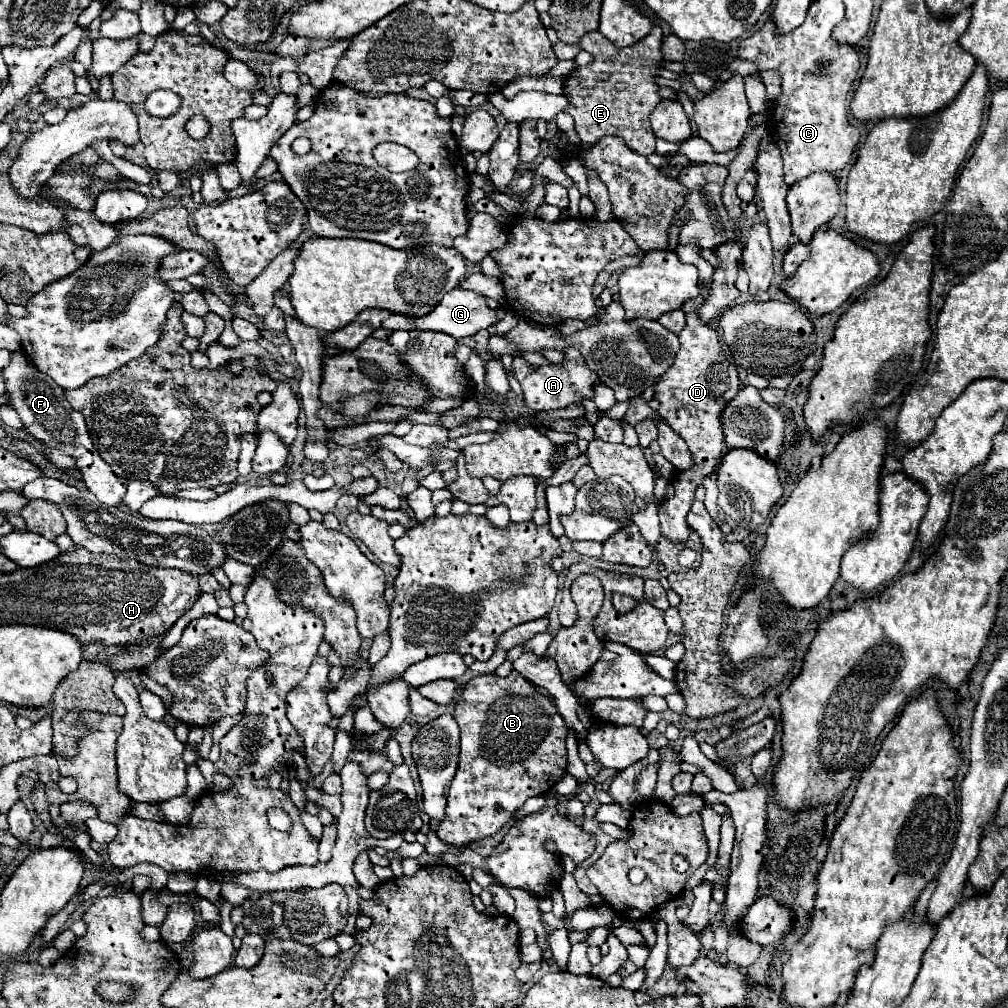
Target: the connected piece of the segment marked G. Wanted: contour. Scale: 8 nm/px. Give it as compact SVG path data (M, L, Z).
M459 287L449 291L425 317L405 317L415 325L415 329L441 331L455 339L475 335L477 331L497 323L495 311L487 307L481 295Z

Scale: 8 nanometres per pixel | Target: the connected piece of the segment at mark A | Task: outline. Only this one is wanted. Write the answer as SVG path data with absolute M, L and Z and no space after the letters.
M567 349L565 351L565 361L561 365L533 367L523 357L515 357L513 359L513 377L523 387L525 405L529 405L535 411L549 411L549 409L567 407L571 403L581 403L583 397L591 399L593 397L591 387L595 383L599 383L599 377L585 365L585 361L583 361L583 357L577 349Z

